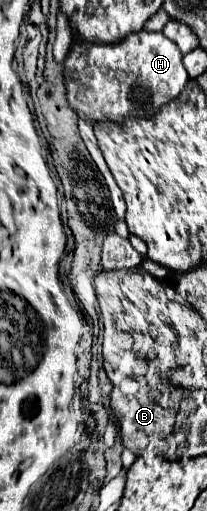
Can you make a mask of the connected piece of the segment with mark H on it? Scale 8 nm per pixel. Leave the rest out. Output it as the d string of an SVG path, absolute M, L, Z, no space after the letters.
M145 29L131 33L113 45L71 43L63 61L63 77L69 107L93 125L123 125L125 119L151 119L163 105L173 101L189 81L179 47L163 33Z

